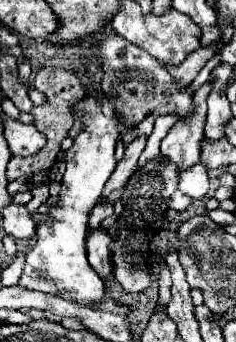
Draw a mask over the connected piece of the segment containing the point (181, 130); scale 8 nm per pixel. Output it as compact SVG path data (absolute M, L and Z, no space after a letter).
M205 83L203 87L197 89L197 105L193 117L189 117L189 121L177 121L161 143L161 153L165 155L167 161L171 161L177 167L179 173L197 165L199 161L199 153L201 153L199 145L205 135L203 127L207 115L205 97L209 95L209 89L211 83Z

